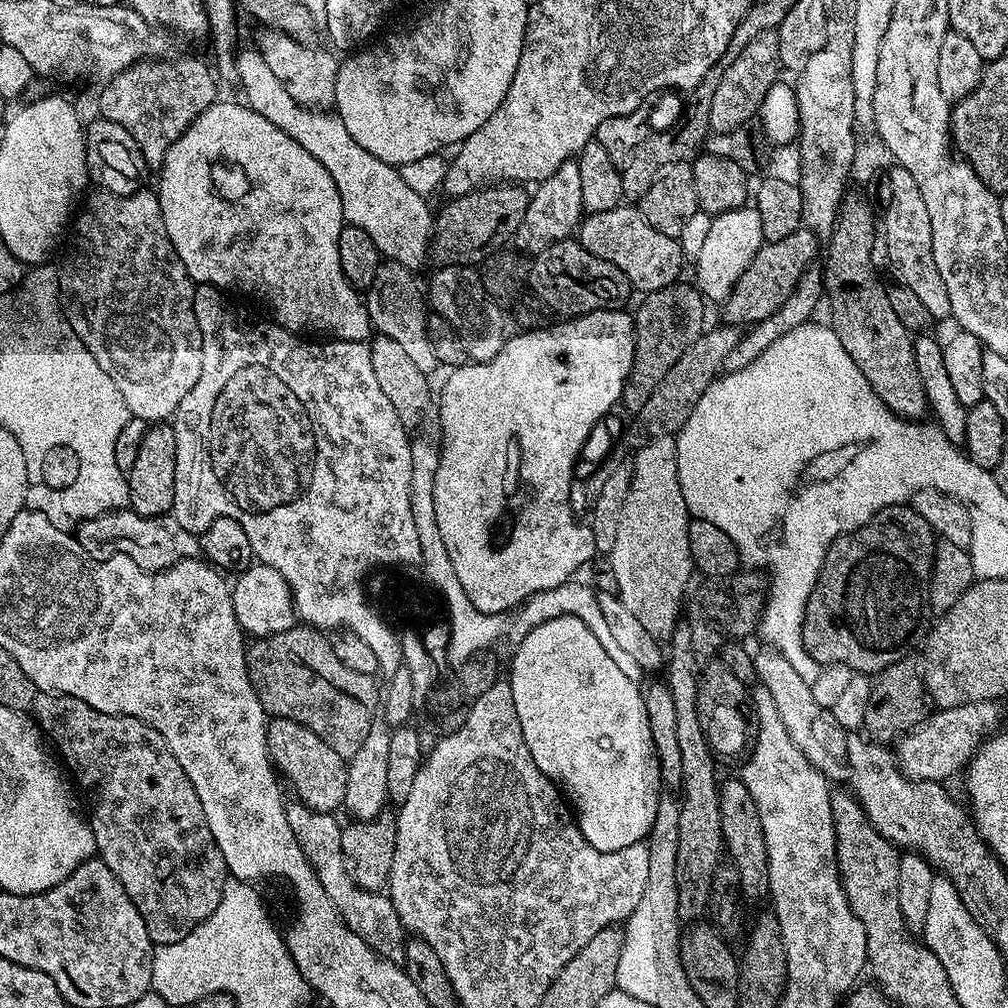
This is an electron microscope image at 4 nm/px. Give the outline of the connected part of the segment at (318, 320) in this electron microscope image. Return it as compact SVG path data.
M221 99L212 104L175 140L166 150L164 163L158 169L160 175L160 213L162 222L166 226L166 234L178 254L182 258L182 266L186 266L186 274L196 284L209 284L215 288L231 290L237 288L244 296L253 296L261 300L269 308L271 319L280 324L290 332L297 334L315 334L320 338L331 338L334 340L358 340L367 341L373 335L372 320L368 317L368 305L365 297L350 282L346 282L346 274L342 274L342 266L338 262L338 234L342 234L345 226L342 214L342 198L338 198L338 186L334 186L334 178L330 178L330 170L310 154L290 134L278 130L274 122L266 122L262 114L249 108L247 103L235 104L232 100Z

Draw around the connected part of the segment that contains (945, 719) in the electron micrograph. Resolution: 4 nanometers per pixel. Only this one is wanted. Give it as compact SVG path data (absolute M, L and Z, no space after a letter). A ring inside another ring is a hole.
M983 700L933 711L933 716L931 713L924 723L910 732L905 732L895 745L896 760L904 775L911 780L948 782L955 772L963 773L973 754L993 731L992 724L1001 723L1000 706L995 700Z

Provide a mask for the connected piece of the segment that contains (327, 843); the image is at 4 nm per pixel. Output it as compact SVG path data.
M299 802L289 803L286 807L286 822L290 822L290 830L294 830L302 854L306 854L318 882L322 882L322 890L326 890L326 898L330 898L345 926L354 930L354 934L358 934L358 938L362 938L379 956L403 961L405 926L383 891L371 892L354 882L350 861L342 850L342 824L336 818L331 812L319 812Z

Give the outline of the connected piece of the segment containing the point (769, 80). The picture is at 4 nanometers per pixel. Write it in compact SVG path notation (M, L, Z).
M765 30L746 42L742 46L742 54L730 62L730 66L724 68L722 78L714 90L714 102L710 106L710 122L712 132L732 132L736 128L743 128L748 120L759 113L762 102L770 90L772 84L777 83L776 76L782 72L780 62L780 38L775 31Z

